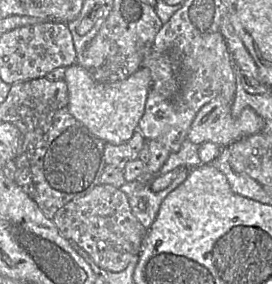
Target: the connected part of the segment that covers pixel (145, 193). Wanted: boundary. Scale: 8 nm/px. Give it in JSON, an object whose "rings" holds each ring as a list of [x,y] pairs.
{"rings":[[[183,167],[175,180],[161,191],[152,191],[149,188],[150,182],[139,181],[139,179],[126,182],[119,187],[127,195],[134,215],[144,227],[148,229],[152,225],[162,201],[186,179],[190,169],[192,168]]]}

